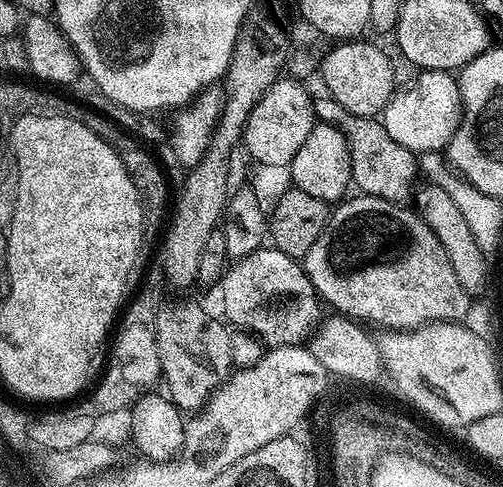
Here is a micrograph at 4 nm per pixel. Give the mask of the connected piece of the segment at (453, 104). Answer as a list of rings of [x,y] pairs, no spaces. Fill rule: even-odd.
[[[420,70],[409,87],[396,88],[381,114],[384,128],[399,145],[415,155],[444,150],[461,119],[458,80],[447,71]]]

